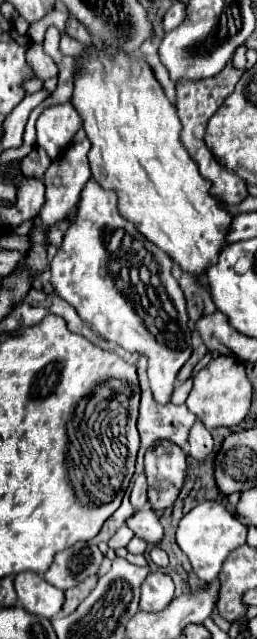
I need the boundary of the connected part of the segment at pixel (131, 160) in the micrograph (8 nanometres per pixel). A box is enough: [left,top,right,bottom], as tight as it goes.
[70,48,232,282]

